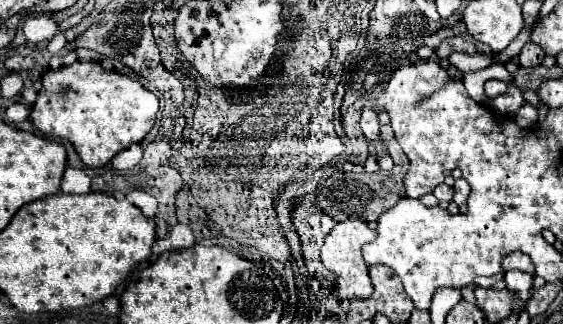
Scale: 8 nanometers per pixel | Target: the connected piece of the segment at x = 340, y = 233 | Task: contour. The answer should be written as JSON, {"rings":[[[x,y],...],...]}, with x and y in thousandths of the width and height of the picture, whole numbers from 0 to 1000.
{"rings":[[[615,679],[615,685],[600,685],[593,698],[593,710],[579,728],[575,759],[572,759],[572,809],[575,821],[597,846],[597,895],[604,926],[622,926],[629,914],[639,920],[654,920],[661,901],[661,870],[654,852],[654,821],[643,796],[643,759],[657,741],[664,741],[668,716],[664,704],[657,704],[657,691],[650,679]]]}

